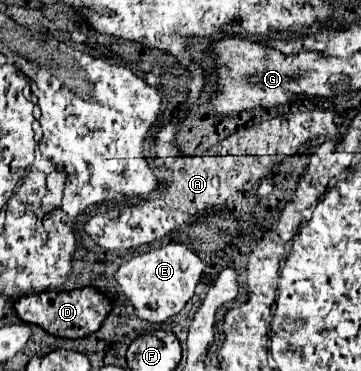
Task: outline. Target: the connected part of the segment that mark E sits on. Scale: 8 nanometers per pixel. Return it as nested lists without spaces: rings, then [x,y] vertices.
[[[167,244],[123,262],[115,272],[115,280],[121,286],[127,300],[133,304],[137,316],[141,320],[159,324],[183,310],[183,306],[191,300],[203,270],[205,262],[199,260],[199,256],[193,254],[193,250],[189,250],[183,244]]]

